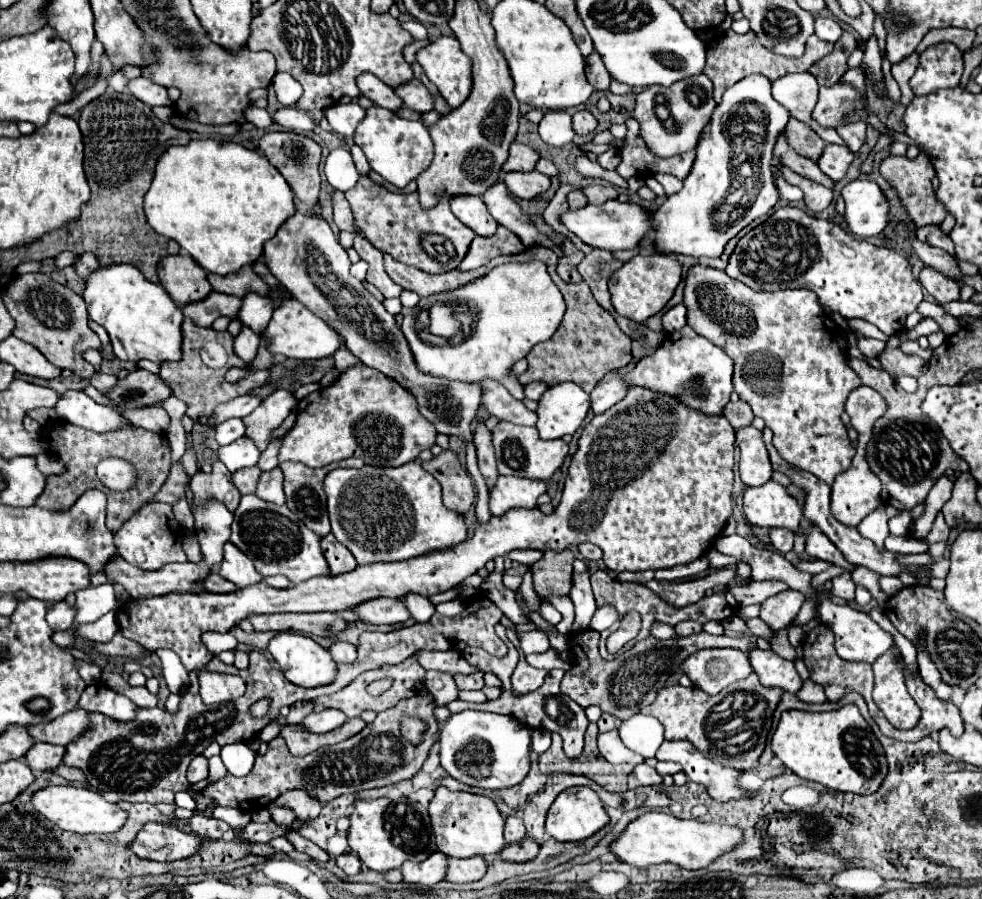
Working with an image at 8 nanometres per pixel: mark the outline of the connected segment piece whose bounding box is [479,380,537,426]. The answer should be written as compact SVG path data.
M479 380L479 386L483 386L483 406L489 414L513 424L535 426L537 414L527 410L523 402L515 400L501 384L495 384L495 380Z

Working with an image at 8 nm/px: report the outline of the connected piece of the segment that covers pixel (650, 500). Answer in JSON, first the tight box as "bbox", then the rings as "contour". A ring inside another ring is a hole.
{"bbox":[117,388,735,704],"contour":[[[629,388],[627,396],[611,406],[607,412],[595,416],[585,428],[583,428],[583,434],[579,438],[579,444],[577,444],[577,452],[571,456],[571,466],[569,466],[569,474],[567,474],[567,480],[565,480],[565,488],[563,488],[563,498],[559,502],[559,506],[546,515],[542,513],[539,508],[525,509],[525,508],[511,508],[511,512],[505,512],[503,516],[491,516],[491,520],[487,524],[479,524],[477,530],[475,530],[475,536],[471,540],[465,540],[463,544],[459,544],[459,548],[451,548],[451,552],[431,552],[431,556],[419,556],[419,560],[403,560],[398,562],[377,562],[371,564],[358,565],[355,570],[347,572],[347,574],[339,574],[339,576],[317,576],[317,578],[311,578],[311,580],[305,580],[303,584],[297,584],[297,586],[291,586],[291,588],[285,588],[285,590],[277,590],[277,588],[271,588],[269,584],[265,582],[259,582],[255,586],[247,586],[247,588],[239,588],[231,594],[211,594],[211,592],[173,592],[173,594],[167,594],[167,596],[153,596],[153,598],[141,598],[141,600],[125,600],[121,604],[121,608],[117,610],[117,622],[119,622],[119,628],[123,630],[123,634],[135,642],[139,642],[145,650],[149,652],[155,652],[159,648],[171,648],[179,658],[181,658],[181,664],[187,668],[187,670],[197,670],[199,672],[199,684],[201,684],[201,698],[205,704],[219,704],[219,702],[229,702],[229,700],[235,700],[239,696],[243,696],[245,692],[245,684],[243,684],[243,678],[238,675],[232,674],[219,674],[219,672],[207,672],[205,670],[205,664],[213,658],[213,654],[205,648],[205,644],[201,642],[201,634],[205,630],[217,630],[217,632],[227,632],[231,630],[237,622],[241,622],[247,614],[273,614],[273,612],[339,612],[339,610],[347,610],[347,608],[353,608],[365,600],[371,600],[371,598],[379,598],[379,596],[389,596],[389,598],[403,598],[405,594],[409,592],[415,592],[415,594],[421,594],[421,596],[431,596],[431,594],[437,594],[437,592],[445,592],[445,590],[451,590],[455,588],[457,584],[461,584],[467,576],[475,574],[479,568],[483,568],[489,560],[497,558],[497,556],[505,556],[507,552],[515,550],[515,548],[535,548],[535,550],[565,550],[569,546],[577,546],[581,542],[593,542],[595,546],[599,546],[603,550],[603,562],[609,570],[615,570],[615,572],[623,572],[623,570],[657,570],[657,568],[671,568],[671,566],[677,566],[677,564],[689,564],[697,558],[701,558],[715,542],[715,538],[723,532],[727,520],[731,518],[731,512],[733,512],[733,464],[735,464],[735,430],[733,426],[729,424],[729,420],[721,414],[721,416],[703,416],[703,412],[691,412],[691,408],[687,408],[685,404],[679,404],[679,400],[675,400],[673,396],[659,396],[659,392],[651,392],[649,388]]]}

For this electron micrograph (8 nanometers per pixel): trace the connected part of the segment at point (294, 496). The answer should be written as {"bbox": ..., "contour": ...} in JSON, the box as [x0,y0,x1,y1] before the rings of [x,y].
{"bbox":[279,458,365,536],"contour":[[[348,458],[343,462],[337,462],[337,464],[329,464],[325,468],[313,469],[307,468],[305,464],[299,464],[299,462],[287,461],[279,465],[283,474],[284,482],[283,488],[285,496],[287,496],[287,506],[289,510],[307,526],[311,528],[317,536],[325,536],[329,530],[329,516],[327,516],[327,494],[325,494],[325,488],[323,488],[323,480],[325,476],[335,468],[363,468],[365,462],[362,458]]]}

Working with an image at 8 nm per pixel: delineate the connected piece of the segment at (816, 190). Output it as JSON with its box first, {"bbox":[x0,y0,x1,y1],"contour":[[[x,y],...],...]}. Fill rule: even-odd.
{"bbox":[783,168,833,212],"contour":[[[789,168],[783,170],[783,174],[785,174],[787,182],[799,186],[805,192],[805,206],[811,212],[821,212],[821,210],[825,210],[833,202],[833,192],[829,188],[825,188],[825,186],[813,182],[813,180],[807,180],[807,178],[791,172]]]}

